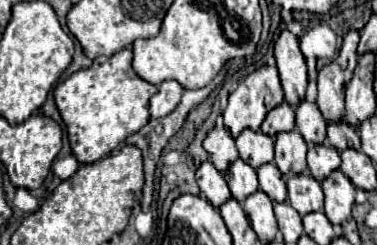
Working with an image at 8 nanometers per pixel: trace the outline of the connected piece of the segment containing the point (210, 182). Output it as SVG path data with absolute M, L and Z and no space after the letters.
M203 162L199 166L199 170L197 170L197 184L201 188L201 196L213 208L219 208L221 204L225 204L231 198L231 192L227 188L225 178L221 176L221 172L211 162Z

